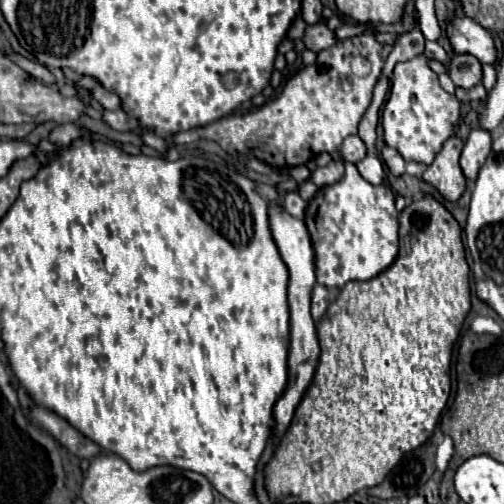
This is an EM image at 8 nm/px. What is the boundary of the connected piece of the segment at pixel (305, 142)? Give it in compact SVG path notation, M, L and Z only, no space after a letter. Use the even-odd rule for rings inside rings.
M373 33L339 39L329 49L319 51L313 65L303 67L285 83L283 91L277 97L257 107L255 111L249 111L245 115L227 115L205 127L179 131L165 139L175 145L191 143L199 137L213 139L231 155L235 155L237 151L249 153L251 157L279 169L303 165L323 151L335 153L345 137L357 133L357 125L371 105L373 87L381 77L385 65L385 61L381 59L381 51L383 45L375 39ZM353 55L363 55L371 61L369 75L357 77L351 73L349 65Z

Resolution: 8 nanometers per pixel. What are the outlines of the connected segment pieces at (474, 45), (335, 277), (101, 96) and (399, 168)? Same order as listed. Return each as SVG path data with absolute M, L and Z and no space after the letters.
M459 15L449 23L447 35L457 53L471 53L481 63L491 63L491 65L495 63L497 49L493 37L477 21Z
M345 163L345 175L339 183L323 187L309 201L305 213L305 225L311 235L315 251L315 273L317 283L329 289L341 289L349 281L369 281L387 269L399 251L399 213L395 209L395 195L385 185L371 185L365 181L353 163Z
M97 87L95 91L91 91L91 95L105 107L105 109L119 109L121 107L121 99L117 93L105 89L105 87Z
M383 147L381 149L381 155L383 155L383 161L385 161L385 165L387 165L387 169L393 173L393 175L403 175L405 173L405 161L403 161L403 157L395 151L395 149L391 149L391 147Z

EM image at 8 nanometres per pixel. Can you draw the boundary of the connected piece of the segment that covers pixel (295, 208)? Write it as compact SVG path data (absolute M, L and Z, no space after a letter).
M297 191L285 193L283 203L285 203L285 209L287 209L291 215L301 215L301 205L307 205L307 201L303 201Z

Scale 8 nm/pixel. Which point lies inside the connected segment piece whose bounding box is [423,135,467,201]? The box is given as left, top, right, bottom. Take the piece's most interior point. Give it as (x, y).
(444, 173)

